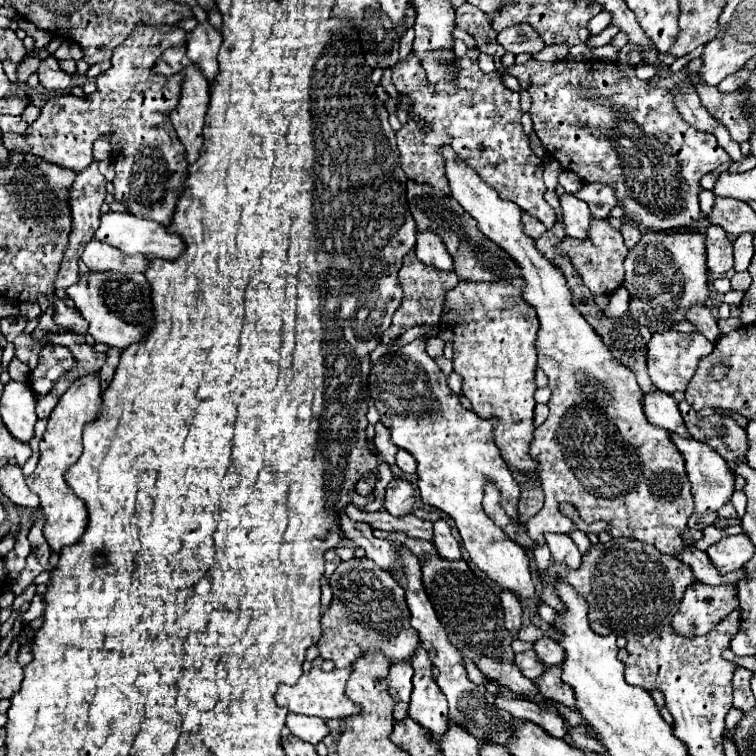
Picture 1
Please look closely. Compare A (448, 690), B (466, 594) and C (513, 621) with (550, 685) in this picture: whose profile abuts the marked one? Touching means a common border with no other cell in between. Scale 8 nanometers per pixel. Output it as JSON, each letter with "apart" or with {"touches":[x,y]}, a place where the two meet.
{"A":"apart","B":{"touches":[540,692]},"C":"apart"}

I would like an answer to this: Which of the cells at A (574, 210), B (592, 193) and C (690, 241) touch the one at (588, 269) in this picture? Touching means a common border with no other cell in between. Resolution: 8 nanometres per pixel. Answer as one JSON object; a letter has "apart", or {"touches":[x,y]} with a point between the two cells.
{"A":{"touches":[581,238]},"B":{"touches":[600,218]},"C":{"touches":[624,267]}}

